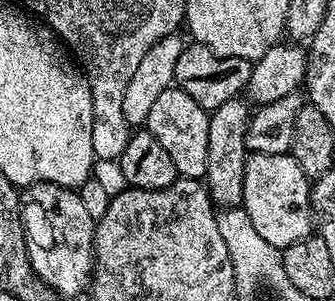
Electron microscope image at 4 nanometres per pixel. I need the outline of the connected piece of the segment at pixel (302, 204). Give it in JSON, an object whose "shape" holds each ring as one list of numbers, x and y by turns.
{"shape":[[251,152,244,162,244,198,241,207,245,208,252,226,256,226,260,238,268,246,283,250,293,243,307,239,316,228,314,204,310,200,311,177,300,170,300,162,289,154,260,154]]}

